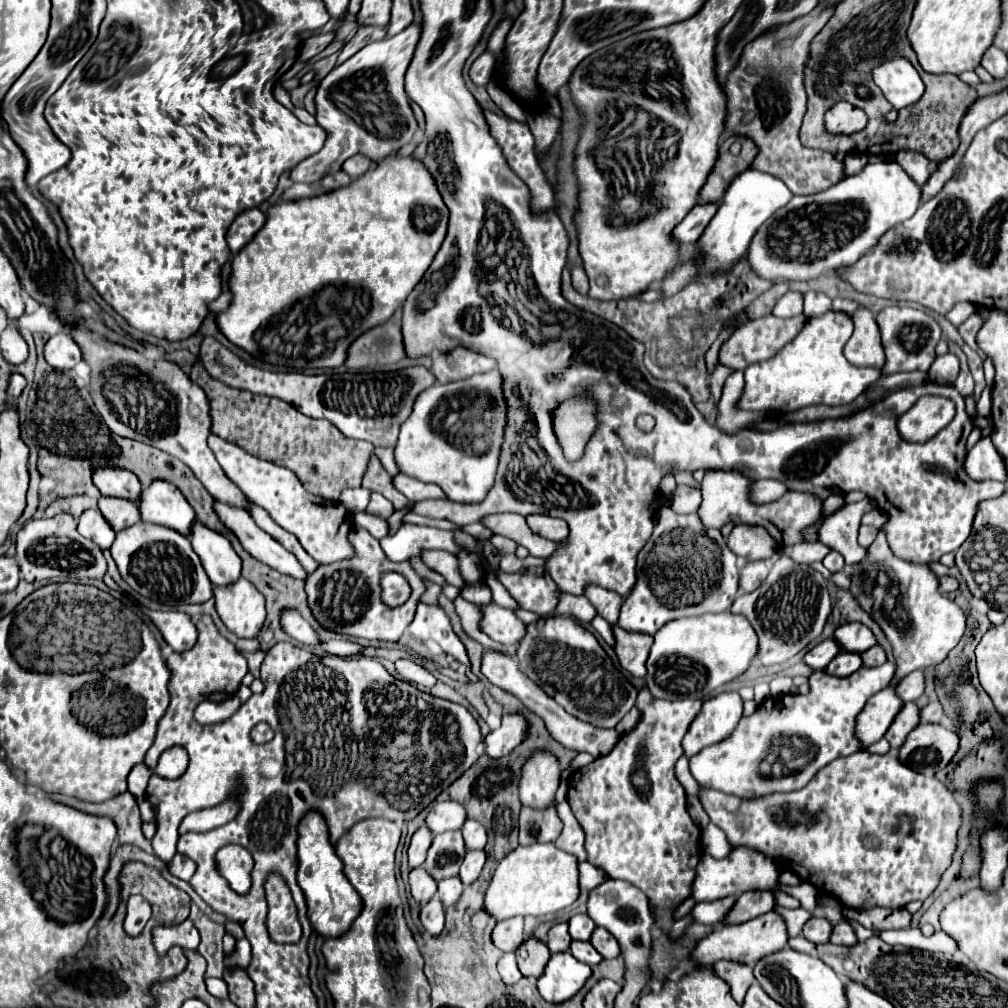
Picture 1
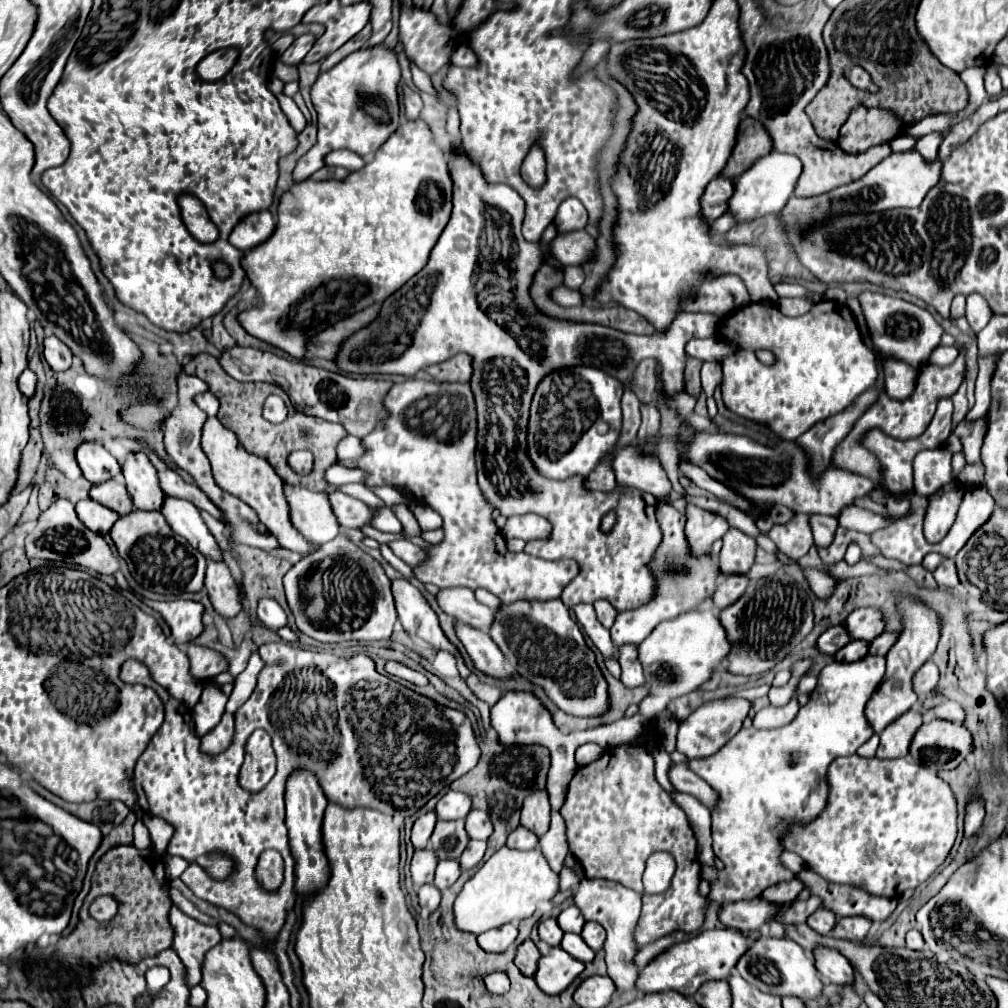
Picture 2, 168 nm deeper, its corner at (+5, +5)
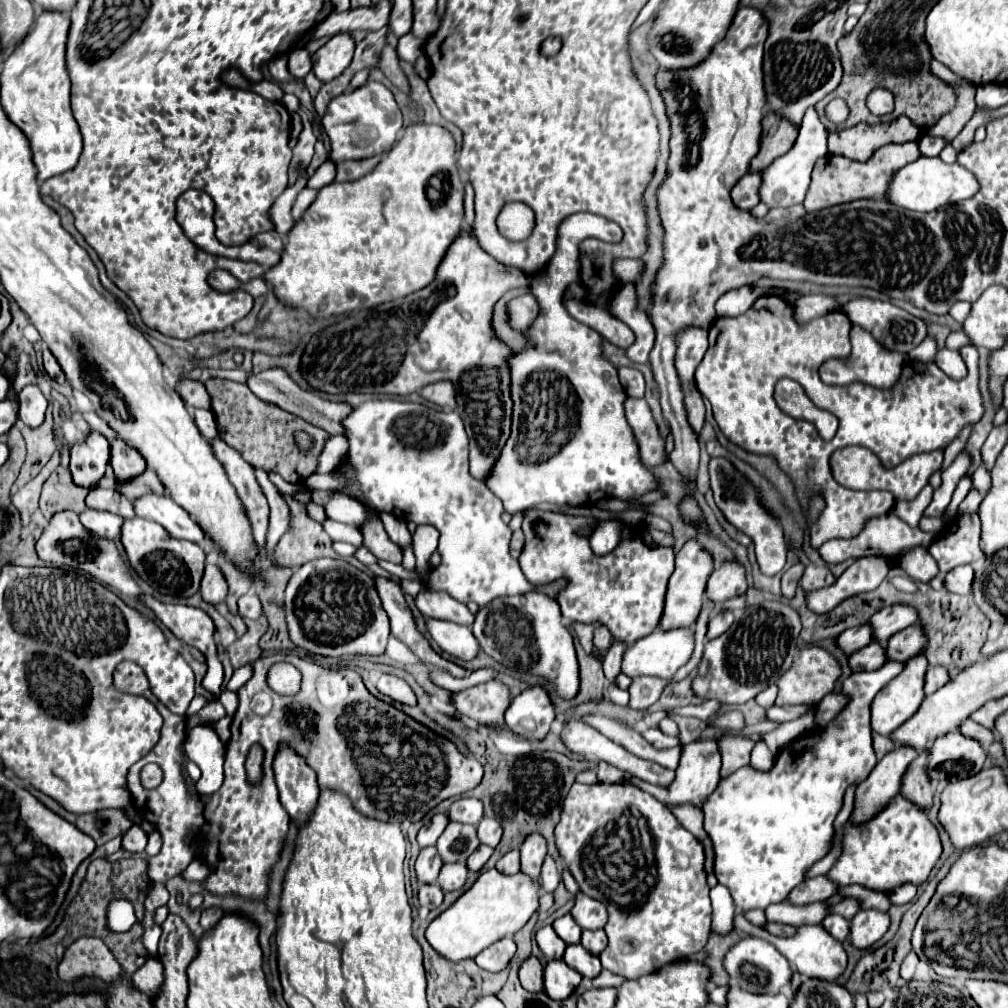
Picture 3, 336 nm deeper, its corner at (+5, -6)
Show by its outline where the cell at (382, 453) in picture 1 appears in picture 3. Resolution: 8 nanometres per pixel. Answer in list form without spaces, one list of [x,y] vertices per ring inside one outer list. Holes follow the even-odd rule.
[[[342,435],[330,437],[324,447],[324,453],[320,455],[320,463],[318,463],[316,473],[334,471],[346,457],[348,457],[348,439]]]

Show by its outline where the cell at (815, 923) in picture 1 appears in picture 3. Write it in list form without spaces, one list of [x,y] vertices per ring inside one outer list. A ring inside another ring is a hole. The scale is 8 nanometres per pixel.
[[[828,915],[822,921],[824,929],[828,929],[828,933],[832,933],[832,937],[836,937],[836,941],[844,941],[848,937],[848,921],[840,915]]]

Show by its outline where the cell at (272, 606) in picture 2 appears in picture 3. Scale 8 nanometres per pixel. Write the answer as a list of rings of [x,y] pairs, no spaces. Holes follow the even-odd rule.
[[[254,593],[242,595],[240,601],[238,601],[238,613],[240,613],[240,617],[248,617],[248,619],[254,619],[254,621],[260,619],[260,615],[262,615],[260,599]]]

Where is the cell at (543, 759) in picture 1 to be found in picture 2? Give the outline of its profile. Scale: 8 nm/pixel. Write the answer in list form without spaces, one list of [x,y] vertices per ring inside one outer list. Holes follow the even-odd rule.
[[[538,788],[528,794],[528,800],[524,800],[522,806],[522,820],[520,824],[534,832],[538,838],[548,830],[550,826],[550,802],[548,792],[540,792]]]

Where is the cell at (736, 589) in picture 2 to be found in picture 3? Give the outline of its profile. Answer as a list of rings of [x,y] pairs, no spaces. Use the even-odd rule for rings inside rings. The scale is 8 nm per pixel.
[[[720,611],[714,613],[710,623],[708,623],[708,639],[714,639],[718,635],[722,635],[734,621],[734,613],[732,611]]]

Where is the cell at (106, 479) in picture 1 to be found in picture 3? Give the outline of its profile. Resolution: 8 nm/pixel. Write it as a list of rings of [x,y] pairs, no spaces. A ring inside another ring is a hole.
[[[90,433],[82,445],[70,449],[70,471],[74,483],[94,489],[104,477],[110,461],[110,443],[100,433]]]

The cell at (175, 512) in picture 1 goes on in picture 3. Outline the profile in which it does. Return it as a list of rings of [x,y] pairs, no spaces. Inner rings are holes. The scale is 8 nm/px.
[[[114,441],[110,447],[110,467],[114,471],[114,477],[124,483],[132,477],[138,477],[138,473],[144,473],[148,469],[144,457],[134,449],[128,447],[124,441]]]

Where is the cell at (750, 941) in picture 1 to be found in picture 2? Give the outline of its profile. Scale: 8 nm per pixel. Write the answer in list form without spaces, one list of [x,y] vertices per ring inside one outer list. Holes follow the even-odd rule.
[[[732,928],[730,930],[704,930],[692,940],[672,944],[660,956],[650,960],[650,964],[638,972],[636,990],[646,992],[646,994],[676,990],[684,996],[692,996],[706,982],[726,980],[730,970],[736,966],[738,958],[744,954],[748,942],[750,938],[746,938],[746,934],[740,934],[738,930],[732,930]]]

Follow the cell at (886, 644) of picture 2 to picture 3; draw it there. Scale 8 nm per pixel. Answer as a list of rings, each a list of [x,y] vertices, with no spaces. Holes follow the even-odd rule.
[[[910,625],[904,631],[892,635],[886,643],[888,659],[892,661],[908,661],[910,657],[922,653],[926,645],[926,637],[918,625]]]

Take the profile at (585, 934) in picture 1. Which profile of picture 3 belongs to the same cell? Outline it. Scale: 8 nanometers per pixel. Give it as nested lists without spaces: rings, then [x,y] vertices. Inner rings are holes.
[[[564,915],[560,919],[556,919],[552,923],[556,935],[564,941],[564,943],[580,943],[580,935],[582,935],[582,929],[580,925],[572,919],[572,915]]]

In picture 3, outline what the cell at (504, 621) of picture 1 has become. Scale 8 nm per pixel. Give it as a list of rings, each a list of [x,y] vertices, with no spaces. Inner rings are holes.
[[[420,591],[416,597],[416,607],[430,619],[444,619],[472,629],[474,615],[464,603],[456,601],[444,591]]]

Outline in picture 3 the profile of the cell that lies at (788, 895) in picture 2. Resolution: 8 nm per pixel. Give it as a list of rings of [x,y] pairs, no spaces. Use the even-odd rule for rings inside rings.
[[[814,877],[814,879],[802,881],[796,889],[792,889],[786,901],[792,905],[808,905],[808,903],[816,903],[832,897],[834,891],[836,891],[836,885],[832,881],[828,881],[826,877]]]

